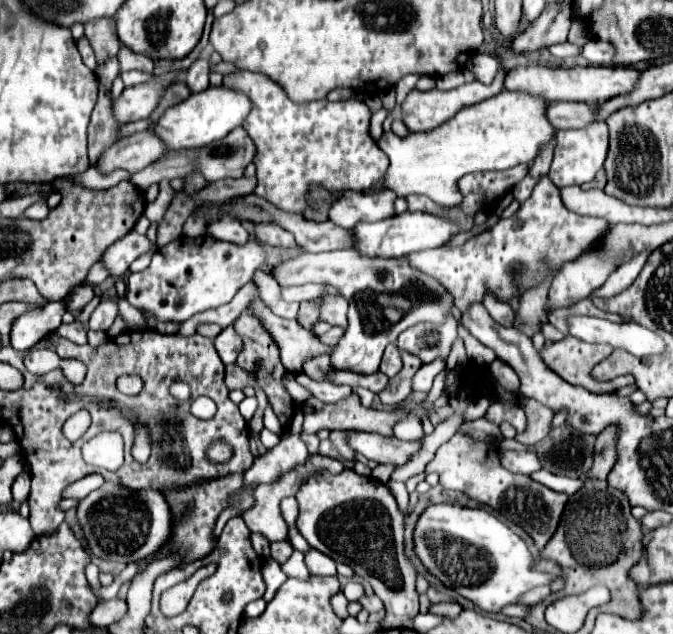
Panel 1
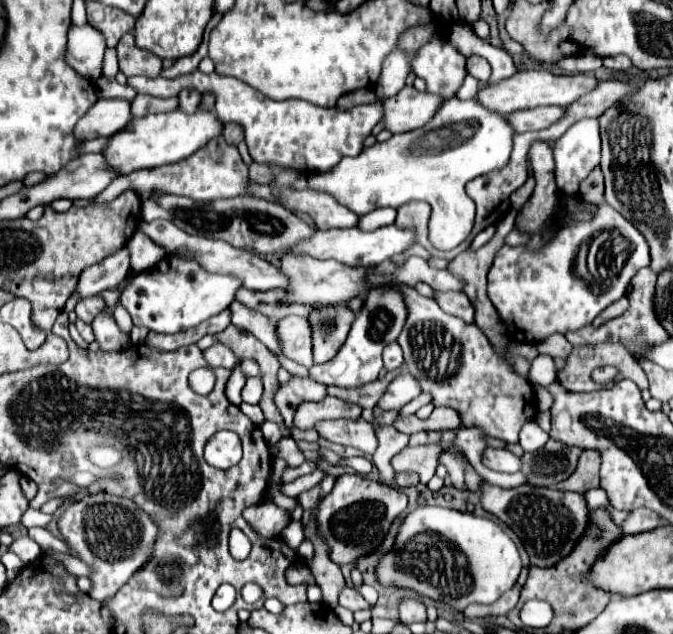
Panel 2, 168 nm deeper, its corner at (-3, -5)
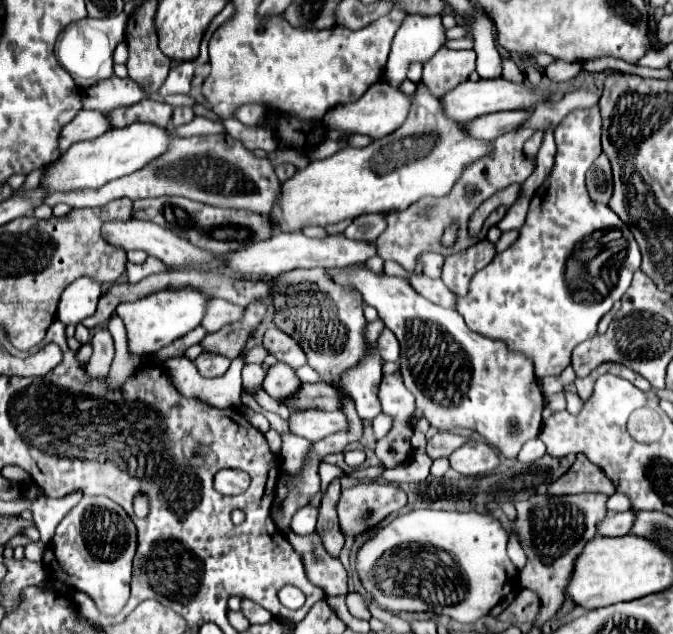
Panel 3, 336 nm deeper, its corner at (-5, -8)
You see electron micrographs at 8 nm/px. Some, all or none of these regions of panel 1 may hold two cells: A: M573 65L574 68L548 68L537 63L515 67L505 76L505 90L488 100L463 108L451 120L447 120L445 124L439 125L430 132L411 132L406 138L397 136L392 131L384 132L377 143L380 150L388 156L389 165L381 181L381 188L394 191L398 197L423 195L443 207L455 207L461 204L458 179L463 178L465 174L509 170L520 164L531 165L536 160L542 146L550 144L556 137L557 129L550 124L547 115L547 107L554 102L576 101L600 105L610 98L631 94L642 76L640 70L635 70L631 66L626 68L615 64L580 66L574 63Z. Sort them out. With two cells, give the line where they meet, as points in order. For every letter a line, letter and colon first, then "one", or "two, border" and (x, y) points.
A: two, border (505, 89), (521, 90), (527, 93), (542, 95), (552, 103)

